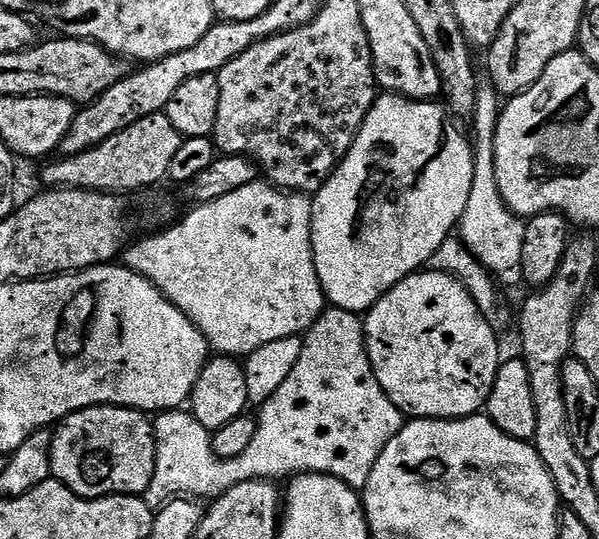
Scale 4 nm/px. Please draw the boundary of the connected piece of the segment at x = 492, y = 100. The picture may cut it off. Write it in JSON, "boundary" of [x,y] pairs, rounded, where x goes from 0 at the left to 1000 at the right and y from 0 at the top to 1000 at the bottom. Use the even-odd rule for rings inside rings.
{"boundary":[[[801,147],[796,167],[796,189],[793,191],[793,202],[790,212],[785,215],[785,228],[793,228],[793,252],[790,245],[790,273],[793,276],[793,314],[790,315],[790,345],[783,353],[783,377],[776,382],[776,397],[766,406],[766,419],[763,425],[763,438],[773,447],[775,456],[788,468],[790,473],[800,482],[803,494],[811,497],[820,510],[835,529],[841,527],[863,527],[863,531],[873,527],[873,503],[870,501],[870,469],[876,451],[876,414],[868,403],[861,401],[858,390],[855,390],[836,367],[836,353],[830,345],[830,315],[826,314],[826,236],[833,230],[833,210],[836,206],[836,180],[826,161],[820,158],[818,147]]]}

